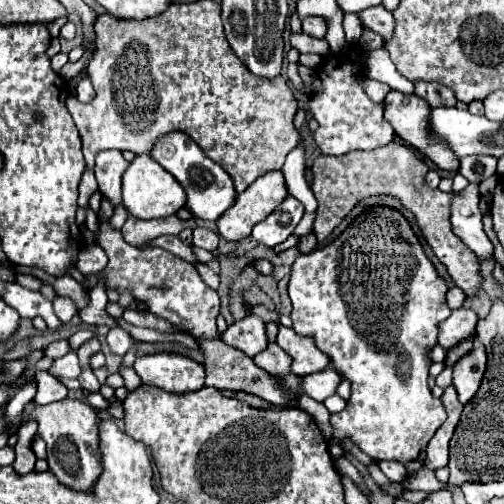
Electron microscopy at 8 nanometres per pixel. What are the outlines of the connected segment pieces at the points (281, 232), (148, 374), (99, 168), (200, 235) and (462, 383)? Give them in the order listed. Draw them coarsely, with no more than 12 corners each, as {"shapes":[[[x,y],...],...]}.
{"shapes":[[[292,196],[254,226],[252,238],[272,246],[284,242],[304,214]],[[180,354],[140,356],[144,384],[166,392],[204,386],[202,364]],[[118,150],[96,156],[98,192],[116,208],[128,162]],[[208,228],[194,230],[194,246],[216,250],[218,234]],[[474,348],[452,366],[458,400],[466,404],[478,390],[486,352]]]}

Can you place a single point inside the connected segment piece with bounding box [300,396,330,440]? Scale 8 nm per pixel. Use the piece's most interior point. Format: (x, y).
(318, 411)

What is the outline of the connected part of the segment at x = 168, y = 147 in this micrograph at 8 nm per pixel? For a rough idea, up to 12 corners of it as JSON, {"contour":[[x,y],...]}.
{"contour":[[172,132],[150,156],[186,190],[196,218],[218,220],[236,190],[222,166]]}

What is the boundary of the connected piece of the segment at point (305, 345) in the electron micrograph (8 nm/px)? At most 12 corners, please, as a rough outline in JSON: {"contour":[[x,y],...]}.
{"contour":[[280,326],[276,344],[292,358],[298,376],[330,364],[314,340]]}

